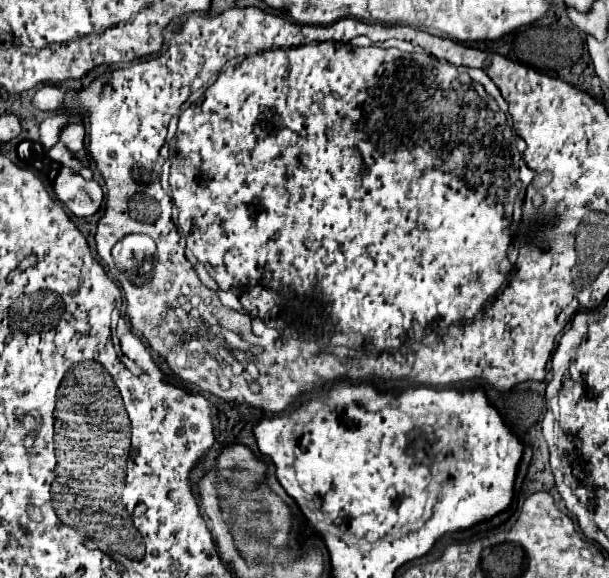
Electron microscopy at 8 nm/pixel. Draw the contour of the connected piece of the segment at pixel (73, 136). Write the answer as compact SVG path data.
M67 124L61 132L61 142L69 146L73 156L77 156L83 164L87 164L87 150L85 150L85 126L83 124Z

